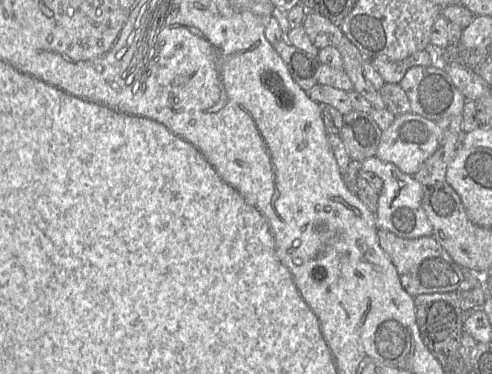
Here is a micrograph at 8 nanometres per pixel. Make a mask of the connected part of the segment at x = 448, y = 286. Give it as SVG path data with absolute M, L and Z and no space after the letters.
M378 229L377 238L380 247L396 267L402 287L413 298L421 294L464 289L462 267L452 259L433 236L405 239L387 230Z

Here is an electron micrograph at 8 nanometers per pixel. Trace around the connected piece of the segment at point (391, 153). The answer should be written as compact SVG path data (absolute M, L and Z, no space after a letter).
M409 112L395 117L393 123L381 133L375 157L397 166L403 173L414 175L421 164L438 148L441 132L437 122Z

